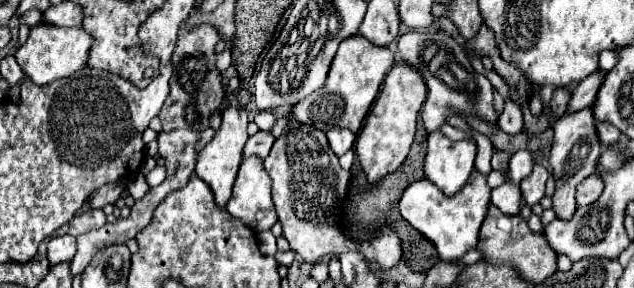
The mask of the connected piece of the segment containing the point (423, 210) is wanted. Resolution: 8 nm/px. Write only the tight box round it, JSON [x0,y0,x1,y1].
[400,174,490,262]

